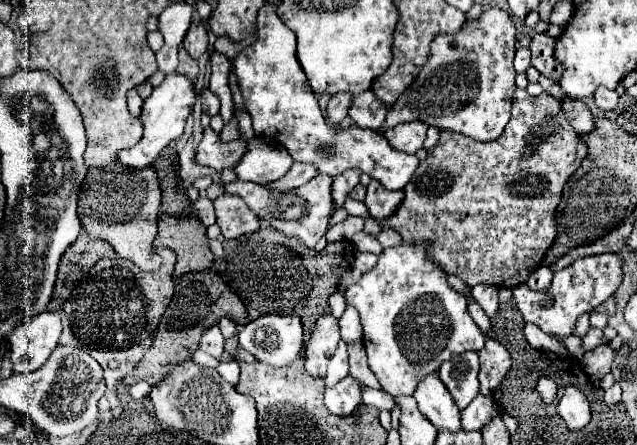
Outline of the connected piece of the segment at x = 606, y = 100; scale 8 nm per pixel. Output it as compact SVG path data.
M605 87L597 89L593 97L595 97L597 107L603 109L603 111L611 111L611 109L615 109L615 107L617 107L617 101L619 101L619 95L617 95L615 91L611 91L611 89L605 89Z

